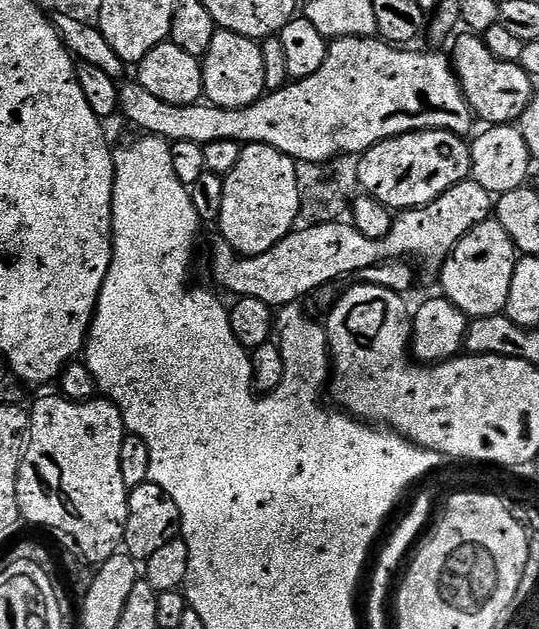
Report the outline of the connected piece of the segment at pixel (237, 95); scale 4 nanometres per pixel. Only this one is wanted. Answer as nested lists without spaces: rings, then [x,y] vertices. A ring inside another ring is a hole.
[[[217,29],[214,40],[210,42],[210,48],[203,56],[202,65],[204,68],[203,97],[213,106],[221,106],[227,110],[242,108],[254,104],[266,93],[264,51],[261,43],[255,38]]]

